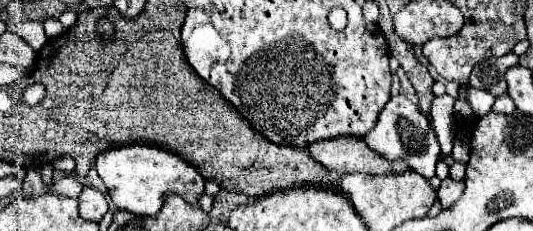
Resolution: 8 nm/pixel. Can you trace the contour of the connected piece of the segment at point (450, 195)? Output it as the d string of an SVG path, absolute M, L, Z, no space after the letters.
M446 178L436 192L438 192L438 202L440 202L442 210L446 210L446 208L450 208L450 206L460 198L460 194L464 192L464 182L456 182L456 180L452 180L452 178Z

